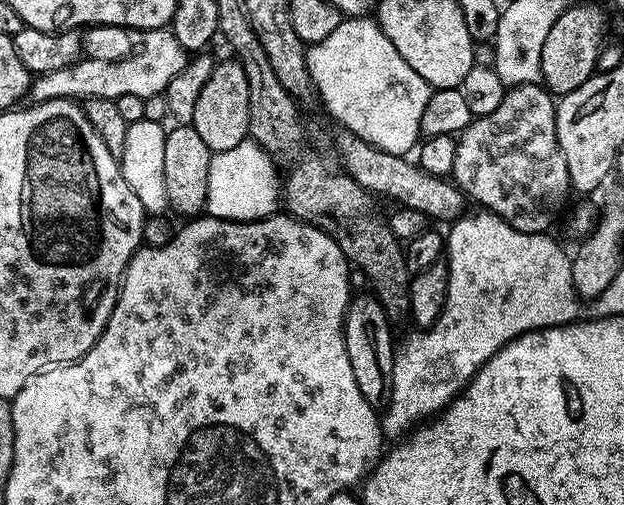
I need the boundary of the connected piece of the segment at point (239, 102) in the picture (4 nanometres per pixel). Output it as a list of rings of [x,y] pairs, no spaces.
[[[237,60],[216,62],[213,66],[211,77],[195,103],[192,127],[196,129],[199,137],[207,143],[209,151],[214,154],[226,152],[236,145],[246,142],[249,133],[248,116],[248,84],[247,75]]]

